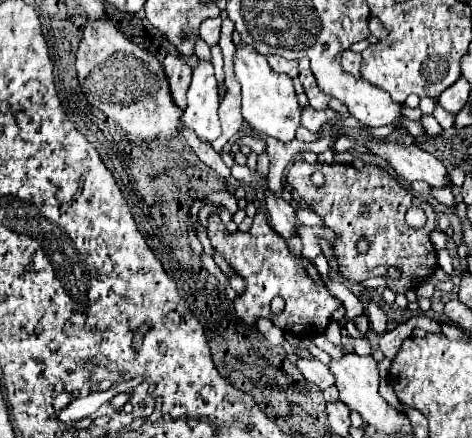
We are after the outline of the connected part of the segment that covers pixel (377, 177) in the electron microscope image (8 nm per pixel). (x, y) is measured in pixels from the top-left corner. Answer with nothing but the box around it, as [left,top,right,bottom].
[286,161,438,293]

